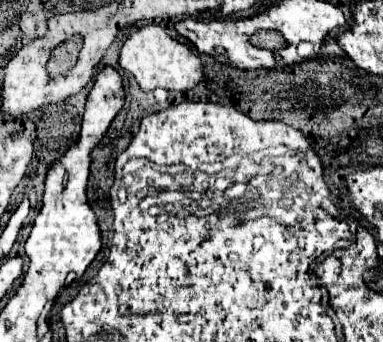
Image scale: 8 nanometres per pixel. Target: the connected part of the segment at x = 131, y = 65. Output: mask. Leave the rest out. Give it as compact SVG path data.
M149 24L139 28L137 32L133 32L127 42L121 48L121 56L119 56L119 66L123 70L127 70L129 74L133 74L141 86L141 90L149 92L155 88L165 88L165 90L191 90L195 88L205 72L203 72L203 62L197 54L193 54L189 50L189 46L173 40L171 36L167 36L165 28Z

